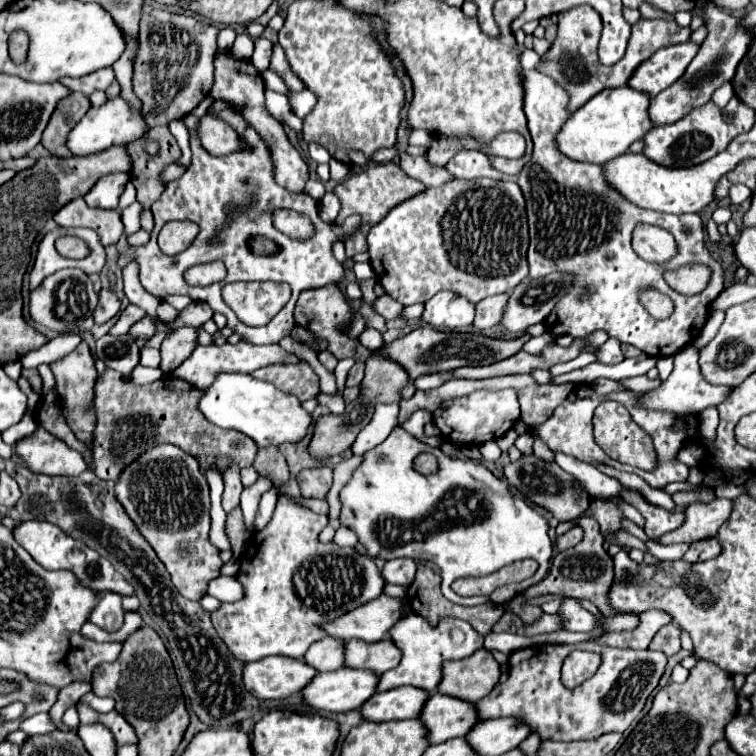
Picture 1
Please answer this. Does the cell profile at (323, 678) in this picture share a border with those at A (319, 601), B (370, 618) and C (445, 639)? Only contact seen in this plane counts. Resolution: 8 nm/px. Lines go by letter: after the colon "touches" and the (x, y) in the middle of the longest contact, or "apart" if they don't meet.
A: apart
B: apart
C: touches (376, 685)

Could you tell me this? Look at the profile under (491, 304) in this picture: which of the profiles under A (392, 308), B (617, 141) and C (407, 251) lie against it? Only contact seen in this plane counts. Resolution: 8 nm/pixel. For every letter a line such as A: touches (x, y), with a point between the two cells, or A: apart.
A: apart
B: apart
C: touches (492, 295)

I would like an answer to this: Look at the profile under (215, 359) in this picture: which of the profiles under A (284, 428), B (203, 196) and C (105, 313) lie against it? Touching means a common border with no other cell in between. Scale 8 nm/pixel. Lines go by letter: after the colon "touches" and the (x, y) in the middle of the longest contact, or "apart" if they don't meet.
A: touches (225, 373)
B: touches (259, 344)
C: apart

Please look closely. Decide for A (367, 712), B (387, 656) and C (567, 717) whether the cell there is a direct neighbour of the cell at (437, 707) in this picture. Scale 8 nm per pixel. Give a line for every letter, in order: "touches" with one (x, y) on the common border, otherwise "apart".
A: touches (423, 706)
B: apart
C: touches (476, 713)

